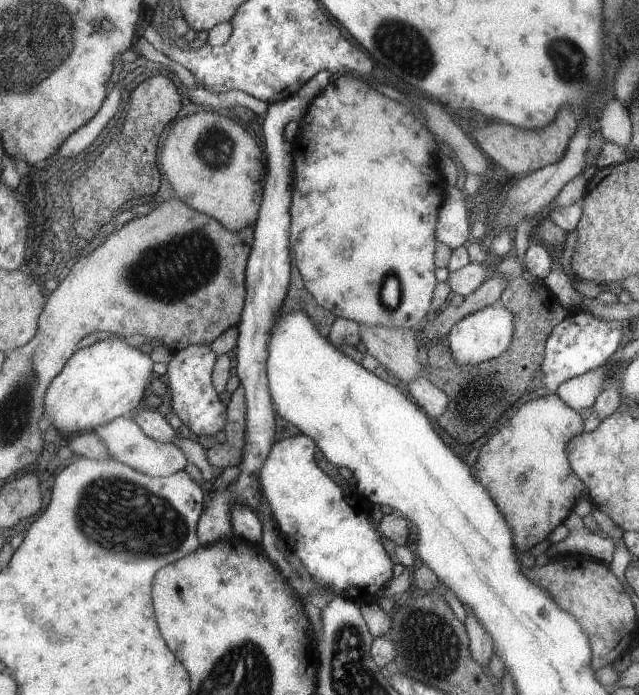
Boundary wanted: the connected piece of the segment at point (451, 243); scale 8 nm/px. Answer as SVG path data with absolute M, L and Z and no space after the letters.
M456 186L448 187L448 196L442 201L434 235L438 243L448 245L452 250L466 244L470 236L473 215L470 205L462 200L462 192Z

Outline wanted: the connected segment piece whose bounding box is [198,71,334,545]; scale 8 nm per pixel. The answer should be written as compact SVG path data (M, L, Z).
M320 71L310 79L294 95L283 101L270 103L266 111L266 119L262 122L264 140L268 153L267 186L264 187L264 198L259 208L258 222L254 224L254 244L250 250L250 260L246 268L247 296L239 322L237 340L236 369L247 400L245 445L240 454L240 476L236 482L228 482L224 492L216 492L207 511L204 511L198 524L198 537L201 545L211 545L217 540L234 536L231 523L231 508L238 503L248 505L260 516L259 504L263 497L259 474L264 461L274 449L274 411L271 393L269 392L269 376L267 360L269 357L268 341L277 321L277 313L286 298L290 286L290 252L288 252L288 230L290 228L292 200L292 146L288 144L285 130L288 123L301 121L308 114L312 102L334 81L333 74Z

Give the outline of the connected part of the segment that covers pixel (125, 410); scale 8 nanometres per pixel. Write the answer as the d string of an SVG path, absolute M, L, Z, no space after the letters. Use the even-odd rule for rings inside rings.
M111 334L81 348L68 359L67 366L48 387L45 414L60 432L67 432L69 436L71 432L92 432L97 426L128 414L142 402L152 376L152 366L154 362L148 354L126 343L123 337Z

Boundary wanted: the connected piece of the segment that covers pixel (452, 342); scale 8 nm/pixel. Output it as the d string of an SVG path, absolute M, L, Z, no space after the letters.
M488 305L479 311L462 317L447 334L445 342L449 346L455 361L458 364L480 364L484 360L490 360L494 356L502 354L510 346L512 334L514 334L512 323L515 314L506 307L500 305Z

